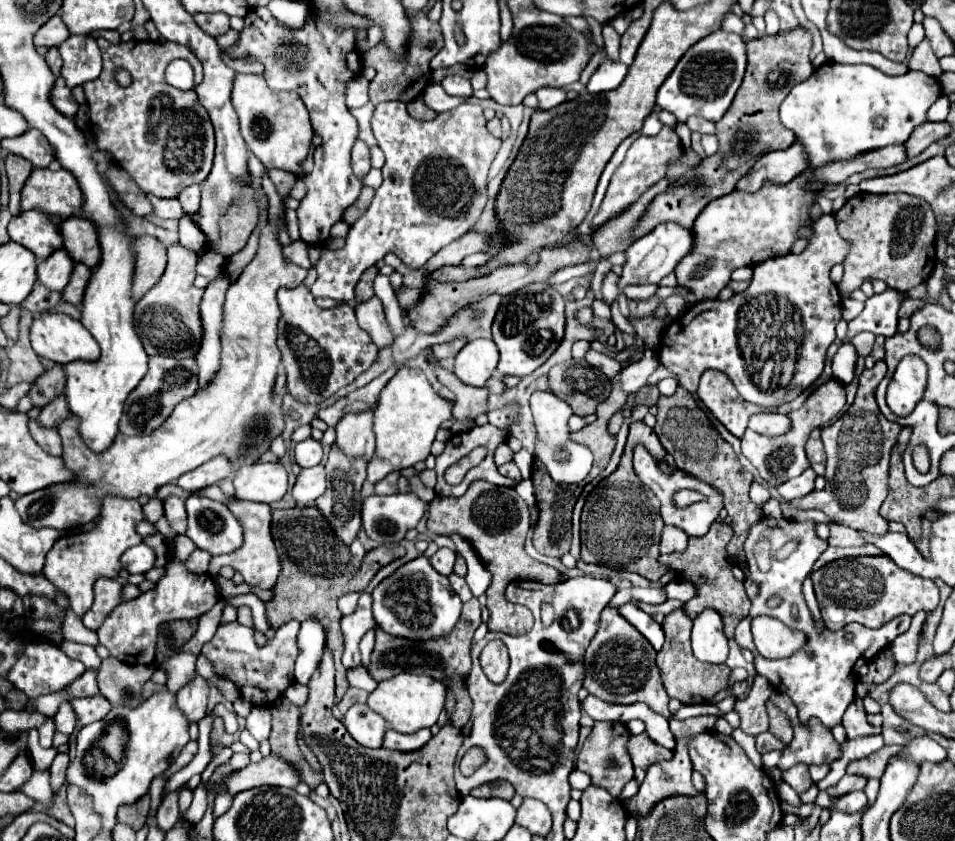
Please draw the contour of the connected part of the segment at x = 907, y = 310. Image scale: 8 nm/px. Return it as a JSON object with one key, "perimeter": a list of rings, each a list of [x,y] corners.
{"perimeter":[[[908,298],[908,300],[904,300],[902,302],[902,308],[900,308],[900,312],[898,312],[898,316],[900,318],[910,318],[916,310],[920,310],[924,306],[924,300],[912,300],[912,298]]]}

